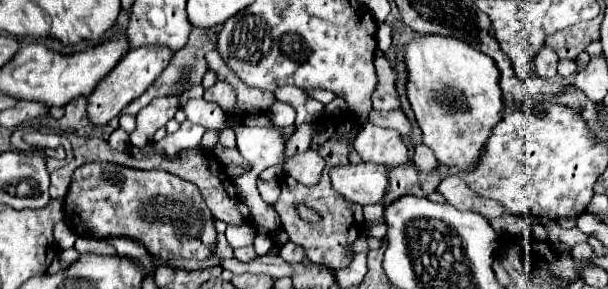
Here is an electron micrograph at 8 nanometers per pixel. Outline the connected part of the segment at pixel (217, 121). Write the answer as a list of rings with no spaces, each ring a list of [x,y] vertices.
[[[204,98],[190,100],[184,106],[184,112],[186,112],[186,116],[188,116],[190,122],[200,124],[204,128],[212,128],[212,130],[224,130],[226,122],[228,122],[226,112],[220,110],[220,106],[216,106],[212,102],[206,102]]]

